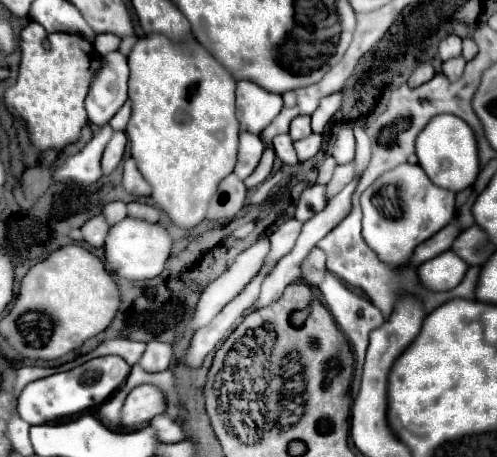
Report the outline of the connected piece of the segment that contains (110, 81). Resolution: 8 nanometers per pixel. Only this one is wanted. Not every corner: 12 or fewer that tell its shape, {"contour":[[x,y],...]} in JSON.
{"contour":[[108,53],[86,95],[102,127],[128,99],[128,63]]}

